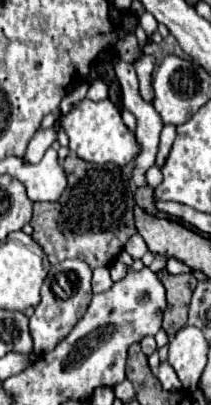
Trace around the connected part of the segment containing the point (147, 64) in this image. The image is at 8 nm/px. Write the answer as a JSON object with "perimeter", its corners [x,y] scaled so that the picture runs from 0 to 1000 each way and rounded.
{"perimeter":[[[678,136],[678,146],[640,151],[640,175],[659,190],[659,225],[678,235],[678,244],[725,249],[725,220],[716,220],[716,180],[725,180],[725,141]]]}

